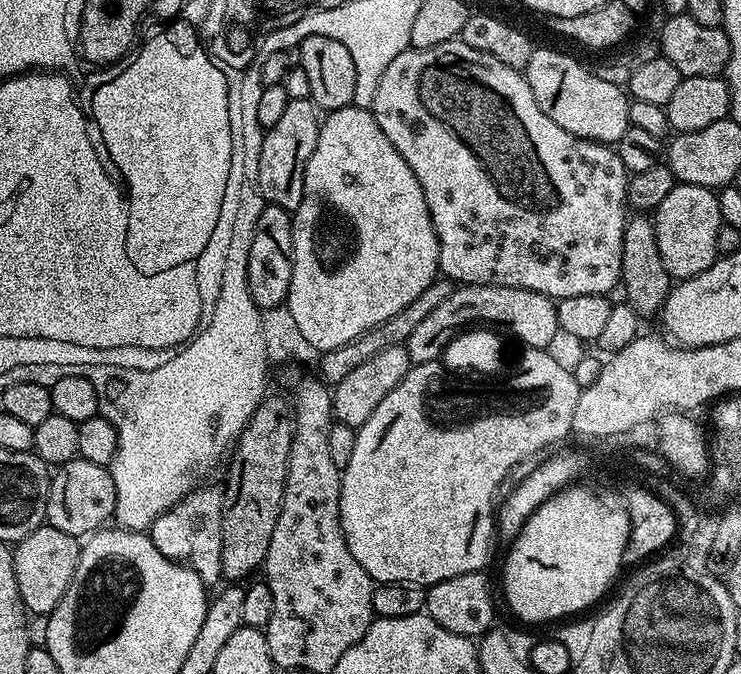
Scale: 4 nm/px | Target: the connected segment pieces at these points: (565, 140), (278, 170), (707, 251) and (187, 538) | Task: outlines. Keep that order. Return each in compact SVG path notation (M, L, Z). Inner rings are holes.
M459 38L447 40L438 46L430 46L429 48L413 48L410 46L402 54L398 54L398 58L394 58L394 62L390 62L390 66L386 66L386 74L382 74L382 82L378 82L378 91L374 93L374 102L370 111L372 117L378 122L378 126L382 126L382 134L386 134L386 138L390 138L394 150L398 150L398 154L402 154L406 166L410 166L410 170L414 170L414 178L418 178L418 182L422 186L422 194L426 198L426 206L428 207L428 212L432 215L432 225L438 238L438 250L440 251L439 271L447 279L460 286L466 284L489 284L490 286L510 286L518 290L534 290L538 294L549 296L549 298L557 302L566 298L582 298L582 294L608 296L611 293L611 288L620 284L622 234L624 233L626 223L624 212L626 213L626 205L628 203L630 174L626 170L626 166L622 166L622 158L618 158L618 154L609 145L599 144L597 140L583 140L566 130L562 130L562 126L558 126L558 122L550 122L550 118L546 118L546 114L542 114L538 102L534 102L534 90L530 90L528 79L524 77L521 69L506 66L506 62L498 62L498 58L494 58L490 54L482 54L482 50L474 50L474 46L466 46L466 42L462 42Z
M289 99L282 118L265 131L262 154L258 158L258 186L265 201L274 206L282 206L282 210L293 214L304 197L306 162L310 162L310 154L314 154L314 146L318 142L322 120L316 115L318 109L311 99Z
M678 182L672 187L670 194L662 198L662 202L651 213L651 218L654 238L658 242L658 254L662 256L662 266L666 266L668 275L673 281L688 280L692 276L702 274L718 259L716 247L718 246L718 230L722 221L718 210L718 198L713 189Z
M201 486L164 512L153 522L150 535L154 546L166 558L188 565L200 579L223 577L222 570L222 506L224 493L219 487Z

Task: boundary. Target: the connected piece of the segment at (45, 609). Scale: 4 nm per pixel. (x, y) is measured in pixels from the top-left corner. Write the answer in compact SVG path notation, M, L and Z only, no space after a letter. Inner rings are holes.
M49 524L40 525L27 538L15 545L15 580L18 582L19 596L29 613L51 615L61 601L62 594L69 588L74 570L77 568L81 547L77 537Z

